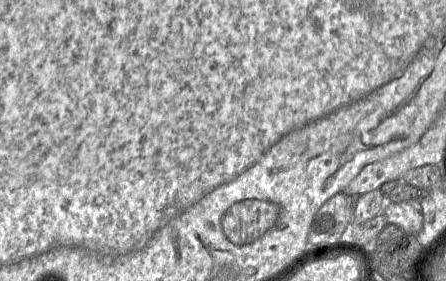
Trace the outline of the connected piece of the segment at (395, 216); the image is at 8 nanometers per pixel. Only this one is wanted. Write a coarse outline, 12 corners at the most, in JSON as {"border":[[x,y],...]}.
{"border":[[419,201],[387,202],[383,213],[406,235],[423,225]]}

